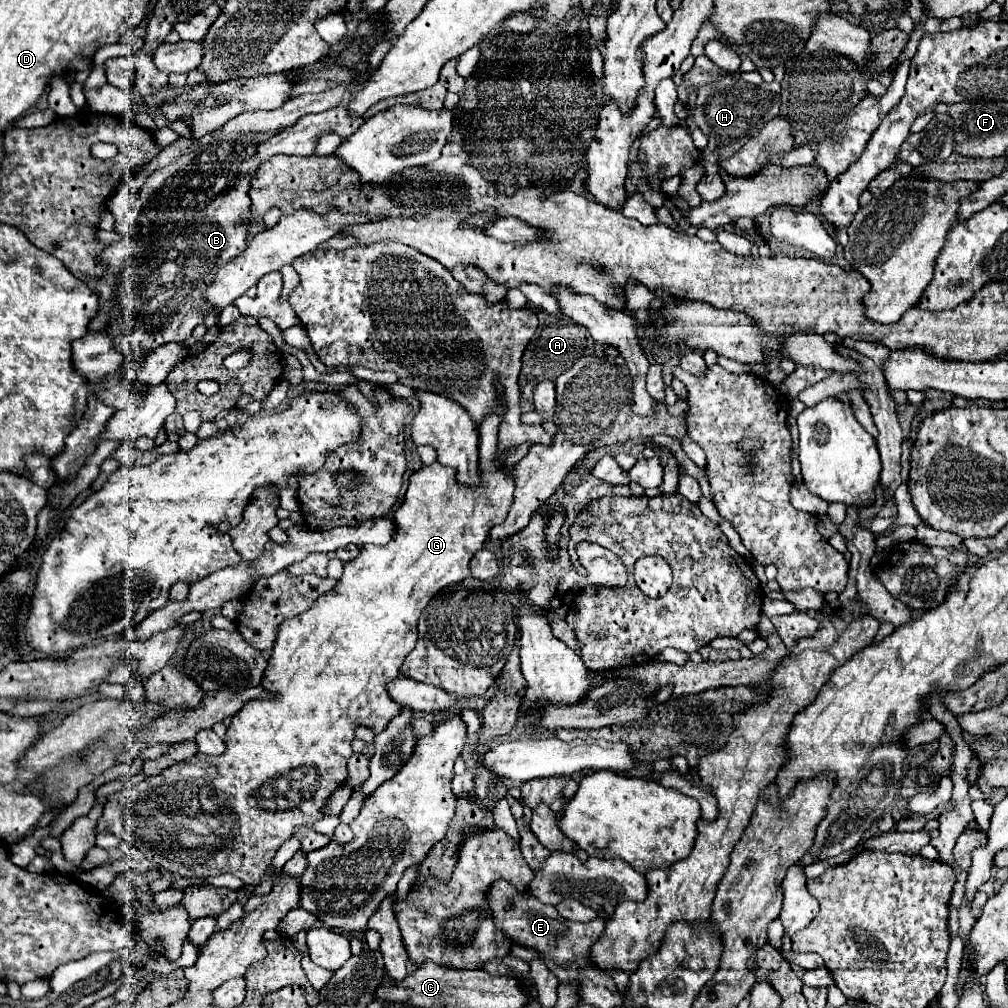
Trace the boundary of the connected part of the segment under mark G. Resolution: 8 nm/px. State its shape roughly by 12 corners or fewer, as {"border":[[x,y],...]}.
{"border":[[410,476],[394,538],[286,620],[222,756],[110,794],[98,834],[254,886],[348,776],[354,724],[438,590],[506,518],[480,484]]}

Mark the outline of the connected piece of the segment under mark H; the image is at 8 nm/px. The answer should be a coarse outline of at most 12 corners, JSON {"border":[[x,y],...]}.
{"border":[[724,78],[698,90],[708,136],[704,202],[724,194],[718,158],[736,154],[780,112],[780,84]]}

